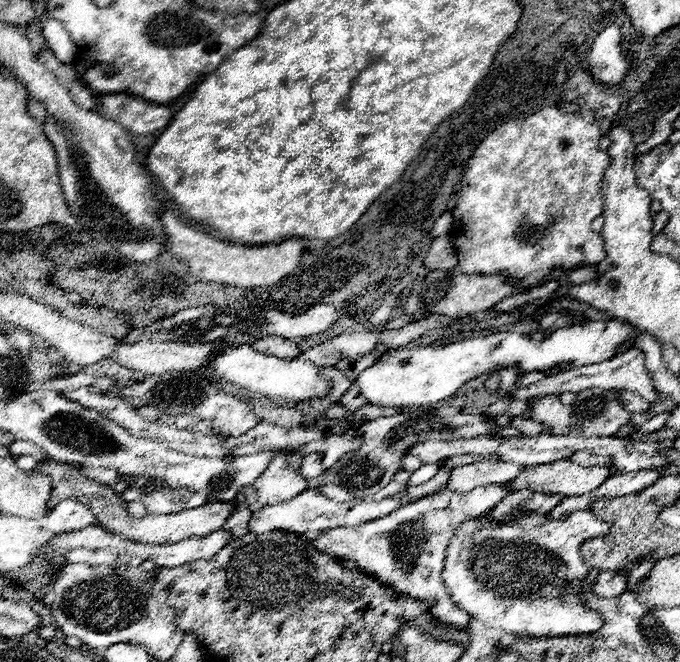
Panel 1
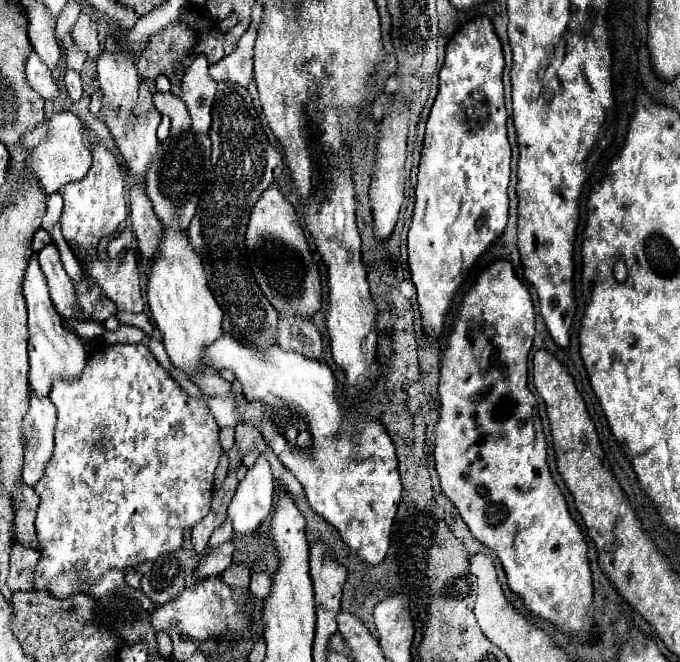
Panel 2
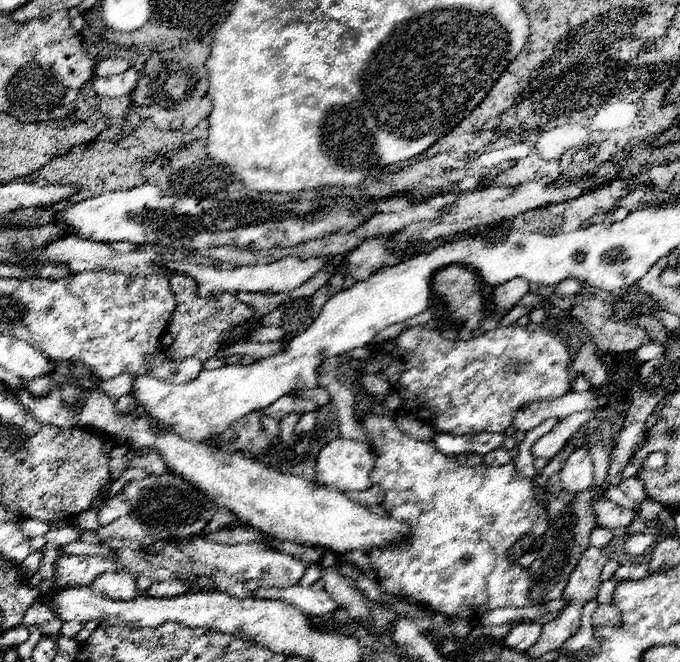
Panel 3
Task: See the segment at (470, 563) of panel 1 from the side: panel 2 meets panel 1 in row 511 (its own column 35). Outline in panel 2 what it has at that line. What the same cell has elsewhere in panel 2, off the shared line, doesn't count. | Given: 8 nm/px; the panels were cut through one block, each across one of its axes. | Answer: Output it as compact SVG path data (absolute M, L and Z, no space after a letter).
M114 344L114 346L104 346L96 348L88 362L86 368L78 378L66 380L58 378L52 384L50 400L58 410L58 424L56 424L56 446L54 454L48 462L48 470L44 478L36 486L36 494L40 496L40 506L38 506L38 516L36 516L36 534L42 546L42 558L38 562L38 576L34 580L34 590L48 590L46 584L50 578L70 572L70 570L80 570L84 576L90 580L98 578L110 568L136 568L142 562L156 560L166 552L174 552L182 546L182 534L186 528L196 526L208 512L210 512L210 498L212 498L212 484L214 484L214 470L218 466L218 458L222 454L220 442L218 442L218 424L214 416L210 414L208 400L204 396L188 396L180 384L158 364L158 360L152 356L146 344Z

